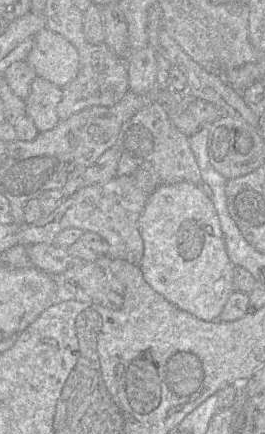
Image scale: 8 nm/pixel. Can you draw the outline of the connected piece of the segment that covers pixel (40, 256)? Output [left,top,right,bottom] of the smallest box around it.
[26,244,78,275]

